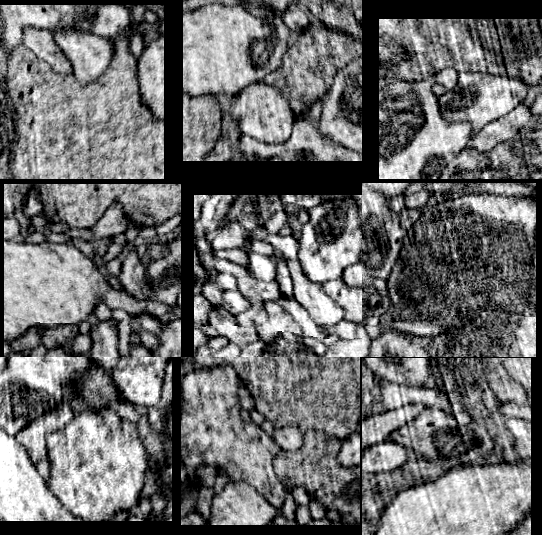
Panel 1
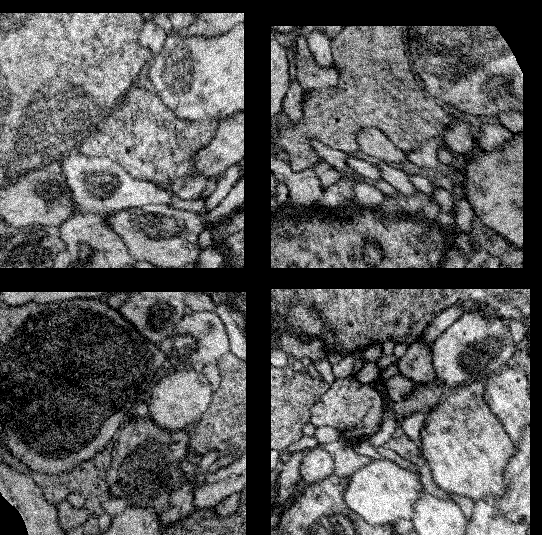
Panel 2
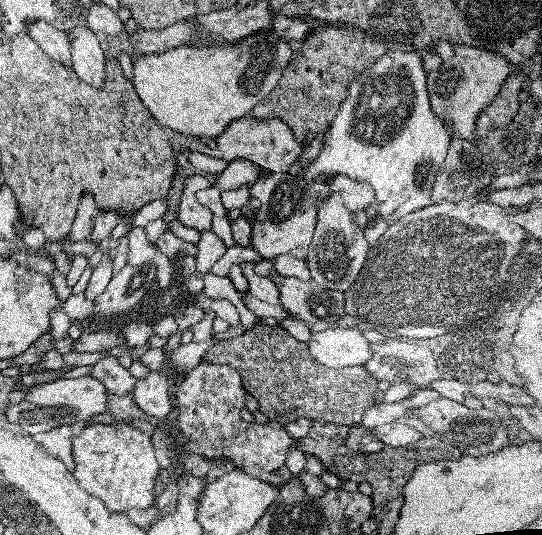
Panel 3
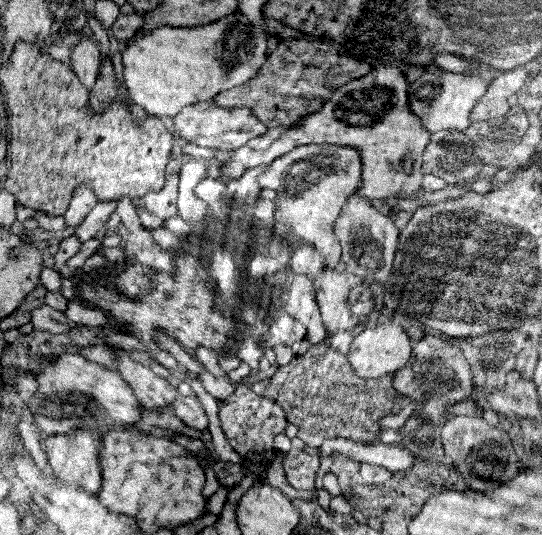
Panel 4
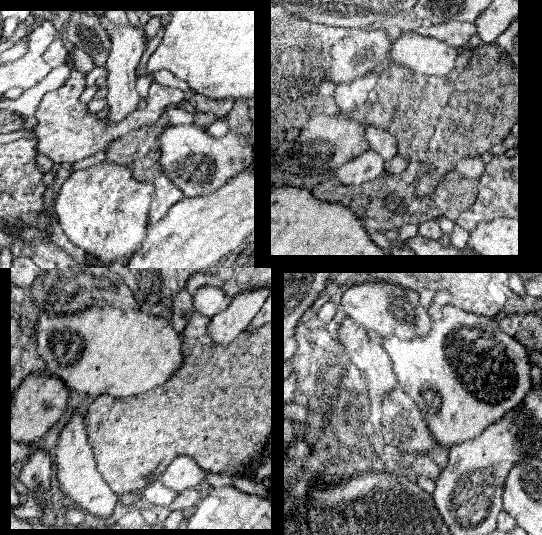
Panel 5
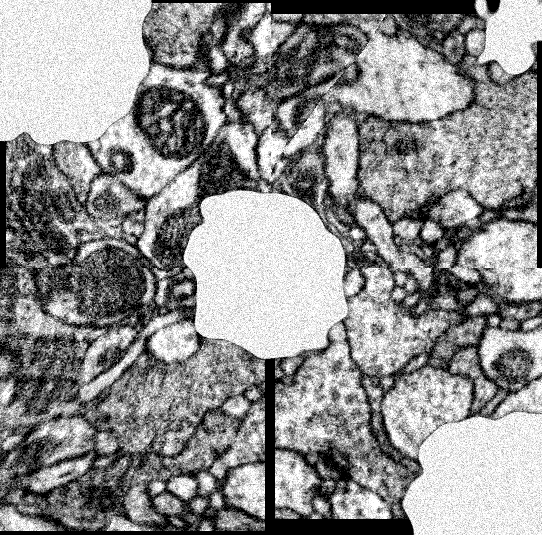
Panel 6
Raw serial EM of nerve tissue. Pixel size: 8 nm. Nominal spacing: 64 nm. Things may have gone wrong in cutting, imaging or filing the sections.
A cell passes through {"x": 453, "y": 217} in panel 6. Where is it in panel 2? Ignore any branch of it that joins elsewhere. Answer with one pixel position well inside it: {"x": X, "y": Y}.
{"x": 376, "y": 143}

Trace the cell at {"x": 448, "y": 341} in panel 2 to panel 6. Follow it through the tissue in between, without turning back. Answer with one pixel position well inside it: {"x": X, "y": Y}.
{"x": 510, "y": 359}

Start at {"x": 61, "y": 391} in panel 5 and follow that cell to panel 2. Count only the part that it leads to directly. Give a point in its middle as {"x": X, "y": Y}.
{"x": 235, "y": 138}

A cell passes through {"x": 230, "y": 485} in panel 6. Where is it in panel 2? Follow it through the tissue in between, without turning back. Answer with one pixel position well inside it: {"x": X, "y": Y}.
{"x": 380, "y": 492}

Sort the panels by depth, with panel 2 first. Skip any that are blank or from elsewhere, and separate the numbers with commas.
2, 4, 3, 1, 5, 6

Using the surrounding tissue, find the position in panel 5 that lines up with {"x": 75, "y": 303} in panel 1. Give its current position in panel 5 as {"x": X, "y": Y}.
{"x": 195, "y": 61}

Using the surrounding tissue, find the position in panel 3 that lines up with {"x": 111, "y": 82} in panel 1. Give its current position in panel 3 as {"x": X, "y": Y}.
{"x": 106, "y": 83}

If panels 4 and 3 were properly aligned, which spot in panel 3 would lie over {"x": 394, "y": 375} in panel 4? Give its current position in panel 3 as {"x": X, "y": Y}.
{"x": 363, "y": 369}

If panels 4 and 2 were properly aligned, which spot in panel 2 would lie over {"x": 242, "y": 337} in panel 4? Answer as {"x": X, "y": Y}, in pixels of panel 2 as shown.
{"x": 317, "y": 333}

